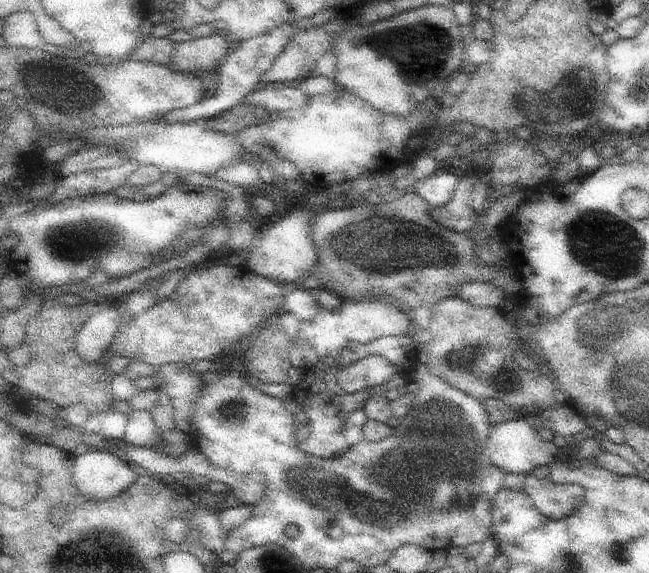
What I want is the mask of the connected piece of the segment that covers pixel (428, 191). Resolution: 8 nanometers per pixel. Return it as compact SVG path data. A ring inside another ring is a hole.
M440 170L416 183L416 192L431 208L440 208L454 197L461 175L452 170Z

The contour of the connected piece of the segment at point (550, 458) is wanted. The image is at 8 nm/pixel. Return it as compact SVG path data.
M524 418L502 422L498 426L494 426L487 439L486 454L488 454L490 462L494 462L494 466L502 468L505 473L518 475L531 474L538 466L554 464L562 457L560 441L543 440Z

